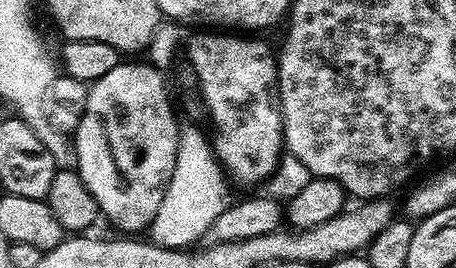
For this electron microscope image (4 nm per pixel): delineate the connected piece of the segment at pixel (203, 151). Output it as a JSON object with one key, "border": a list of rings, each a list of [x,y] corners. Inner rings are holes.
{"border":[[[188,125],[179,130],[176,146],[176,166],[172,177],[168,180],[168,188],[158,207],[150,226],[151,240],[166,249],[188,247],[195,237],[205,236],[206,227],[226,207],[224,201],[225,170],[216,159],[215,152],[209,142],[195,129]]]}

